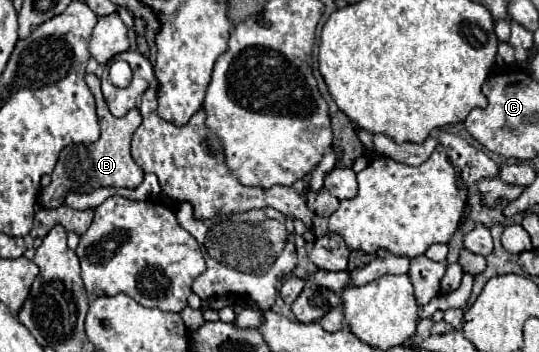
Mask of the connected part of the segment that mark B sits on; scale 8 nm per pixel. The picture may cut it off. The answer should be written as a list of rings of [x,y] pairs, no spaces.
[[[87,75],[85,77],[89,89],[95,95],[97,103],[97,117],[101,125],[101,137],[95,143],[89,145],[67,145],[63,153],[59,155],[57,167],[51,175],[51,185],[45,187],[39,195],[39,205],[41,207],[61,207],[63,205],[63,195],[73,191],[73,193],[91,193],[99,187],[137,187],[143,181],[143,169],[133,161],[131,157],[131,137],[135,129],[141,125],[141,113],[139,109],[131,109],[123,117],[113,117],[111,111],[107,109],[107,103],[101,93],[101,81],[97,75]]]

